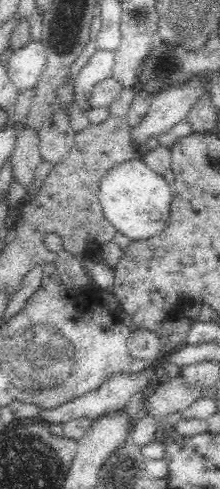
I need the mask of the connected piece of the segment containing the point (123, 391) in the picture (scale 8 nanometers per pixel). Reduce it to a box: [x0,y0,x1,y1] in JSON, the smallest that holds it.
[32,365,163,425]

